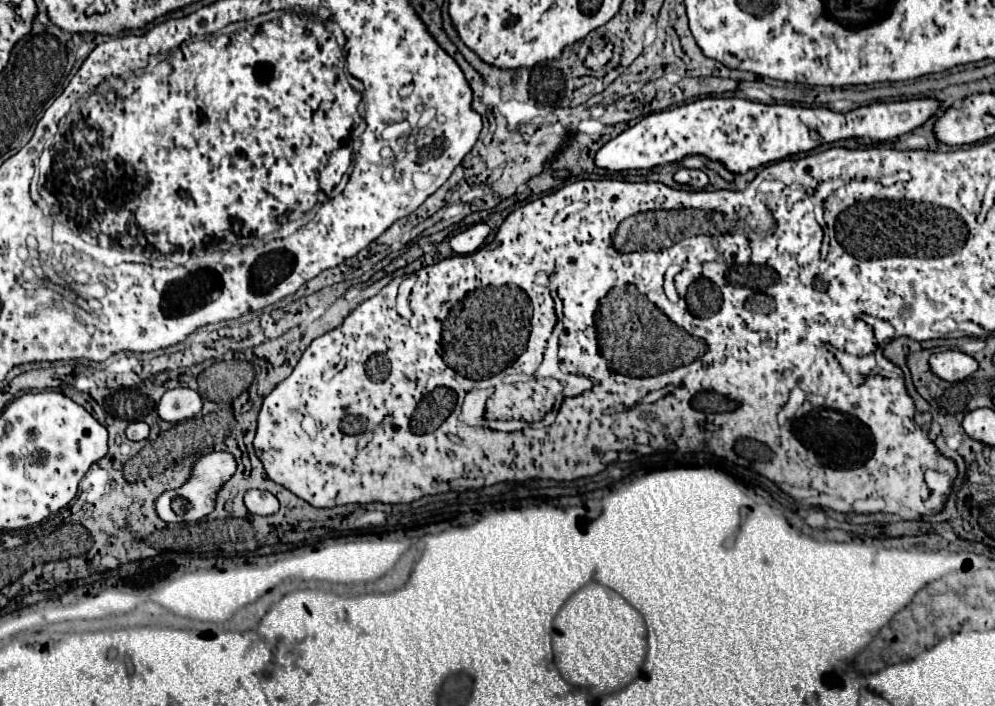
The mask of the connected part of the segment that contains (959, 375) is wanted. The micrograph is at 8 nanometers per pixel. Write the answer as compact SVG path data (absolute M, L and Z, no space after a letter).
M963 351L935 353L935 355L931 355L929 363L937 377L951 383L965 380L979 367L977 359L973 359L971 355L967 355Z

